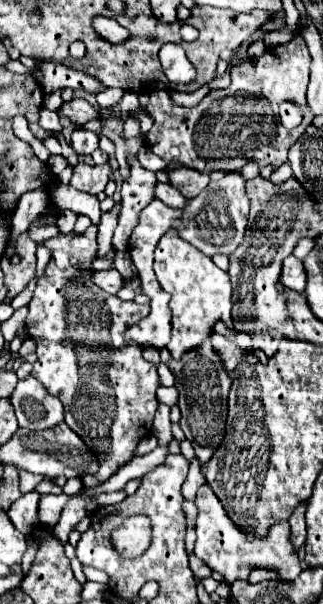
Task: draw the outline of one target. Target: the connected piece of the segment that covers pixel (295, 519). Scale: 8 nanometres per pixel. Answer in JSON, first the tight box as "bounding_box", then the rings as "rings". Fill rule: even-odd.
{"bounding_box":[290,501,306,549],"rings":[[[306,501],[298,503],[298,507],[294,509],[292,517],[290,517],[290,531],[292,531],[292,539],[294,539],[294,547],[298,549],[304,539],[306,539],[306,523],[304,523],[304,513],[306,513]]]}

